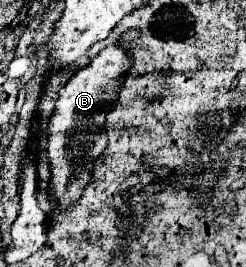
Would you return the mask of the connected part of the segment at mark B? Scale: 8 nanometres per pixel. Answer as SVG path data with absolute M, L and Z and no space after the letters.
M122 45L108 47L92 59L90 65L82 67L62 89L56 101L56 109L50 117L48 125L48 161L52 173L52 189L54 195L64 203L70 205L82 195L86 187L94 159L106 147L106 133L104 133L104 115L110 105L118 99L118 89L132 65L128 51Z

